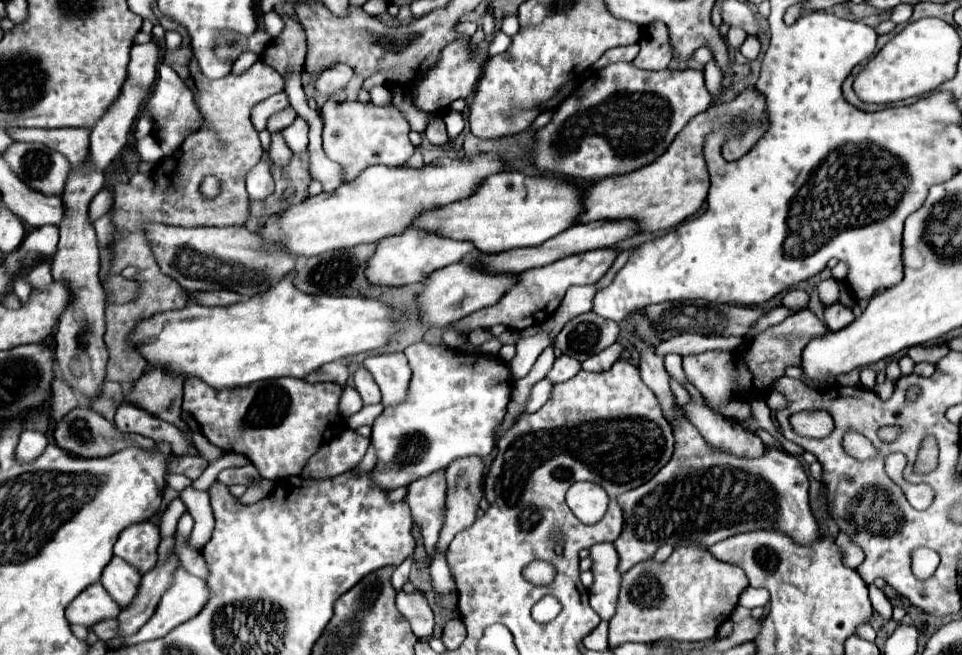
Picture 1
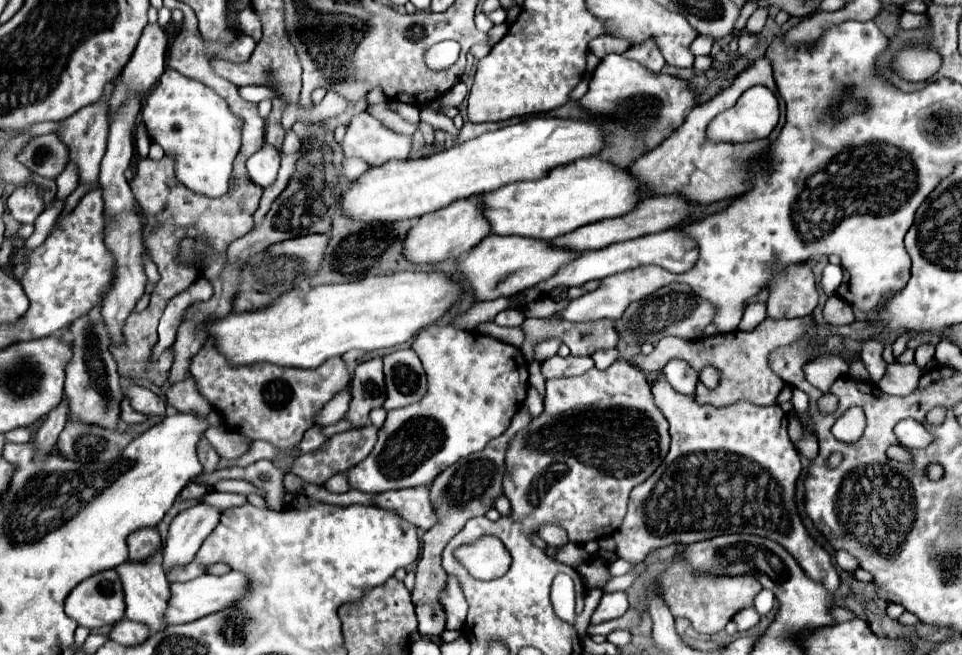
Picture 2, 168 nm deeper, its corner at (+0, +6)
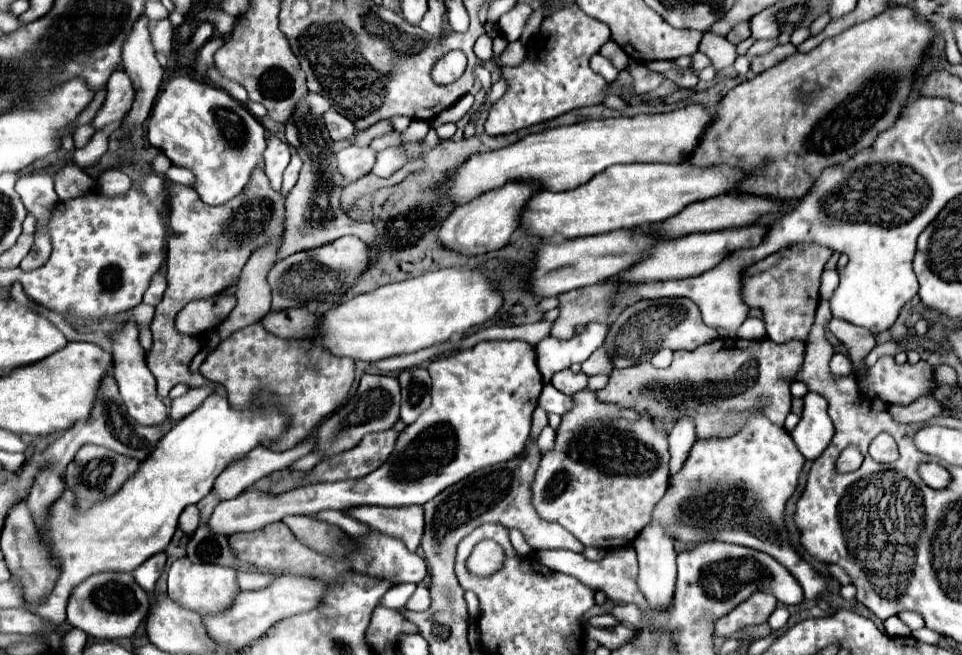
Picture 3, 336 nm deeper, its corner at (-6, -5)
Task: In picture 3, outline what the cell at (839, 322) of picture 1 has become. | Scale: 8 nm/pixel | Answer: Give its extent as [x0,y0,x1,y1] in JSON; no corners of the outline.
[828,318,876,374]

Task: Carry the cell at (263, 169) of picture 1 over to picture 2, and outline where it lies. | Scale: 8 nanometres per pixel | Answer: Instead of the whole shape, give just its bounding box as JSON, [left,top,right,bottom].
[246,145,280,187]

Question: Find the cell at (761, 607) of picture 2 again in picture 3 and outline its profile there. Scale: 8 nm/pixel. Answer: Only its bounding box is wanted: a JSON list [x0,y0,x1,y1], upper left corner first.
[770,606,790,630]

